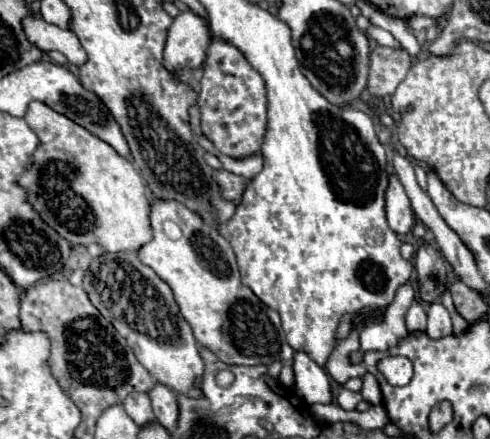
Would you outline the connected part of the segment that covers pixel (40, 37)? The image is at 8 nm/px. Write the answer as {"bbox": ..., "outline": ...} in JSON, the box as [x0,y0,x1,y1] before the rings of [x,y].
{"bbox":[22,16,88,66],"outline":[[[40,16],[24,18],[22,26],[28,40],[40,50],[60,50],[76,66],[82,66],[88,60],[88,54],[84,54],[84,48],[80,46],[80,40],[76,38],[76,34],[72,34],[72,30],[62,30],[54,24],[48,24]]]}

